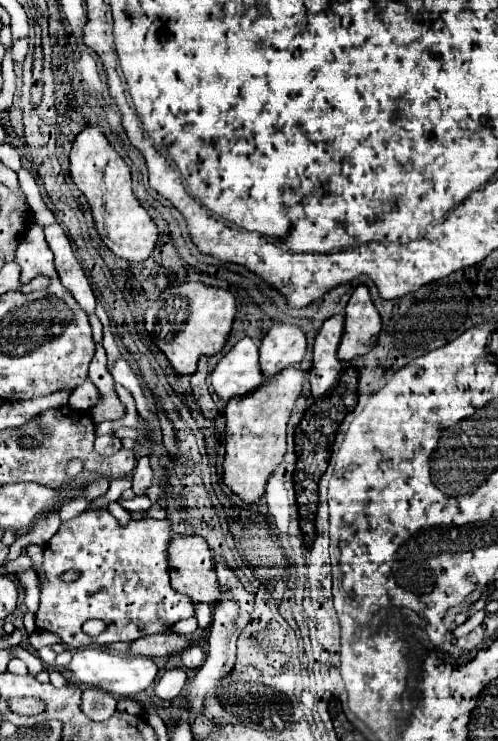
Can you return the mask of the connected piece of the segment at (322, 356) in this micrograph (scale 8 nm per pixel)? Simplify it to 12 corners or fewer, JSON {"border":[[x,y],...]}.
{"border":[[343,315],[329,317],[315,337],[313,397],[337,381]]}

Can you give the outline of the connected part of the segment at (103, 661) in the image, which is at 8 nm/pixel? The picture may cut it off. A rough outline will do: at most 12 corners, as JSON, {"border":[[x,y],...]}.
{"border":[[85,647],[61,673],[79,689],[133,697],[155,681],[149,657]]}

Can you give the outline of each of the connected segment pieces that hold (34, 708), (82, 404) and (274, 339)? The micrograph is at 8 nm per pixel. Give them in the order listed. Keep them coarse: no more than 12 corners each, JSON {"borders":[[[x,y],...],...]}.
{"borders":[[[19,697],[10,710],[19,715],[37,715],[45,705],[36,697]],[[87,379],[71,393],[69,407],[87,411],[99,397]],[[273,323],[261,339],[265,377],[299,365],[305,333],[291,323]]]}

